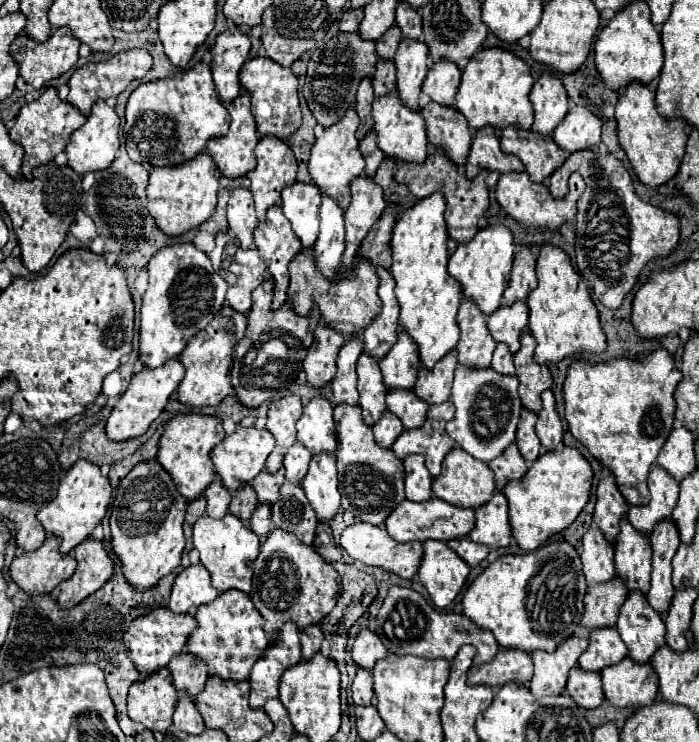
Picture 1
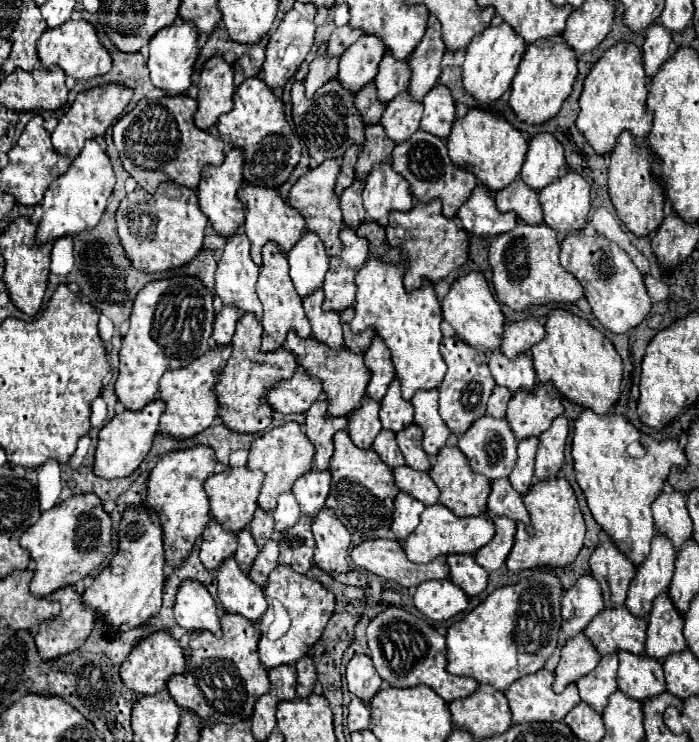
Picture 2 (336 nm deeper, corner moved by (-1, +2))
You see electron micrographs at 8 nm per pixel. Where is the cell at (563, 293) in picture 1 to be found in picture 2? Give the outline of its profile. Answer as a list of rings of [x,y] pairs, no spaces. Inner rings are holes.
[[[552,307],[546,317],[546,337],[540,345],[532,347],[532,359],[536,369],[536,381],[552,381],[556,389],[574,403],[588,407],[596,413],[606,413],[620,397],[622,381],[622,359],[614,345],[590,325],[590,321],[566,311]]]

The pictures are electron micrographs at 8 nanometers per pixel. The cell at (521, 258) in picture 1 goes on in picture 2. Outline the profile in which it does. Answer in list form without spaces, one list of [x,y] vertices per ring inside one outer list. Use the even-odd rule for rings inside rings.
[[[528,317],[524,321],[514,321],[504,325],[502,333],[502,353],[506,357],[518,357],[520,353],[528,351],[540,339],[544,339],[544,327],[536,317]]]

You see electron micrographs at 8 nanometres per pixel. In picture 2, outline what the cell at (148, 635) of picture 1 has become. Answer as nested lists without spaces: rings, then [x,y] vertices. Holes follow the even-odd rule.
[[[162,629],[152,633],[152,637],[146,637],[144,641],[140,641],[140,645],[136,645],[136,649],[132,649],[132,653],[126,657],[126,661],[120,667],[120,677],[124,685],[128,685],[128,689],[140,695],[152,695],[166,689],[168,679],[176,673],[182,673],[186,669],[184,665],[186,665],[184,647],[168,631]]]

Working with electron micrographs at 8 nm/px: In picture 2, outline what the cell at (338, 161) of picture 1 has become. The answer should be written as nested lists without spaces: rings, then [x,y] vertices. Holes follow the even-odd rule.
[[[324,161],[324,165],[318,165],[314,169],[308,169],[292,187],[288,193],[288,203],[300,211],[300,215],[306,221],[306,227],[318,233],[326,245],[328,255],[340,255],[342,253],[342,241],[338,237],[340,229],[344,227],[342,213],[340,213],[340,199],[336,197],[336,173],[340,173],[340,161]]]

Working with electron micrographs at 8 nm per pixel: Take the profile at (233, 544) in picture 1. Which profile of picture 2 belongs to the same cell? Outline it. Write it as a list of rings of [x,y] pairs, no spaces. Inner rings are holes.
[[[226,557],[224,565],[216,569],[218,599],[228,613],[240,613],[250,621],[258,621],[266,611],[262,589],[240,569],[234,557]]]

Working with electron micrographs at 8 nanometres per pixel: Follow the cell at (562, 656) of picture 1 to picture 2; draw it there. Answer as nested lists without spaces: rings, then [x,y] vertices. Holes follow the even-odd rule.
[[[540,669],[540,673],[528,675],[528,677],[520,677],[520,681],[514,681],[506,691],[506,699],[510,703],[510,711],[512,711],[512,721],[514,723],[528,723],[528,721],[562,721],[564,715],[580,701],[578,697],[578,689],[576,683],[568,685],[568,689],[564,689],[560,695],[552,693],[552,681],[554,681],[556,673],[554,671],[546,671]]]

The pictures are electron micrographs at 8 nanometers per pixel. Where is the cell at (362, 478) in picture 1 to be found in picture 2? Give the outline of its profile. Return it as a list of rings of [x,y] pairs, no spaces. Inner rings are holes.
[[[338,431],[334,435],[334,455],[330,461],[330,473],[332,489],[326,505],[336,511],[344,527],[350,533],[358,533],[364,541],[388,537],[394,513],[394,499],[400,489],[396,489],[396,481],[392,481],[392,469],[388,469],[384,461],[380,461],[378,453],[372,449],[356,447],[346,431]]]

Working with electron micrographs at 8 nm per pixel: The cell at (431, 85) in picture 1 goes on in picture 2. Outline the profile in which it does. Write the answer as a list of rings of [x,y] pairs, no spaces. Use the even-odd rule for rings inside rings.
[[[434,85],[428,95],[422,99],[424,103],[424,115],[420,129],[438,135],[440,139],[446,139],[452,127],[452,121],[456,117],[456,107],[452,93],[446,85]]]

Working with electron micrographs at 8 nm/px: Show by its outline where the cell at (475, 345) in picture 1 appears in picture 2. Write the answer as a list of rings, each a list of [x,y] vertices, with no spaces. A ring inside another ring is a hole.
[[[444,337],[442,339],[442,347],[440,347],[448,371],[446,377],[442,381],[442,385],[438,387],[440,391],[440,415],[444,419],[444,423],[450,427],[452,435],[460,435],[464,433],[478,417],[482,417],[486,413],[486,403],[488,397],[494,389],[494,381],[486,363],[486,355],[480,353],[478,349],[472,349],[470,345],[464,345],[464,341],[460,341],[460,337]]]

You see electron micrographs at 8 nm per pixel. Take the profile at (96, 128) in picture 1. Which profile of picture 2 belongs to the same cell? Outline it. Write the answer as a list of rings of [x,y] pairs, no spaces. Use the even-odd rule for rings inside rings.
[[[96,139],[86,141],[84,149],[80,151],[80,155],[72,161],[72,165],[68,167],[68,171],[60,177],[56,177],[56,181],[52,181],[52,185],[46,189],[44,199],[42,199],[42,209],[44,215],[40,219],[38,225],[38,243],[46,243],[64,235],[76,235],[80,231],[92,229],[108,203],[108,197],[112,195],[116,177],[112,171],[112,163],[110,157],[106,155],[106,151],[100,147],[100,143]]]

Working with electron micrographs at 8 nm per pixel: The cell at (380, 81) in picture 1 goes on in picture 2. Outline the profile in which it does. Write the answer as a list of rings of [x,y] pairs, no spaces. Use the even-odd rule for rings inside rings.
[[[380,123],[368,125],[366,127],[366,141],[362,145],[362,151],[360,151],[358,163],[356,163],[356,175],[364,179],[370,173],[374,163],[390,161],[394,145],[396,143],[384,133],[384,127]]]

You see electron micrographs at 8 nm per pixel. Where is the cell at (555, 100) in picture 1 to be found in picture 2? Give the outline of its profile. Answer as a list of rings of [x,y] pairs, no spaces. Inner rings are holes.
[[[536,133],[528,139],[528,153],[520,177],[532,189],[544,189],[560,177],[564,161],[564,147],[552,133]]]

